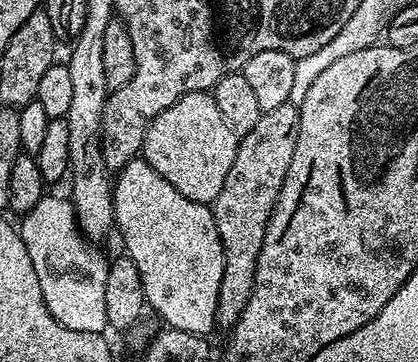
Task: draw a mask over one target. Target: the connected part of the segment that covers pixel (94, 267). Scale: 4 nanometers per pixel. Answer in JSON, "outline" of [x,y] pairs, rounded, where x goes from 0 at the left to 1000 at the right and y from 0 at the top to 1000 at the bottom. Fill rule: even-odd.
{"outline":[[[108,539],[67,588],[53,591],[48,610],[55,613],[43,613],[41,630],[50,671],[60,671],[60,693],[69,693],[69,715],[79,727],[79,749],[89,749],[89,782],[98,782],[98,815],[108,826],[108,848],[117,848],[117,870],[127,870],[136,892],[165,903],[165,914],[246,920],[258,906],[251,870],[251,771],[261,721],[258,713],[246,713],[237,682],[191,644],[177,566],[158,541]]]}

